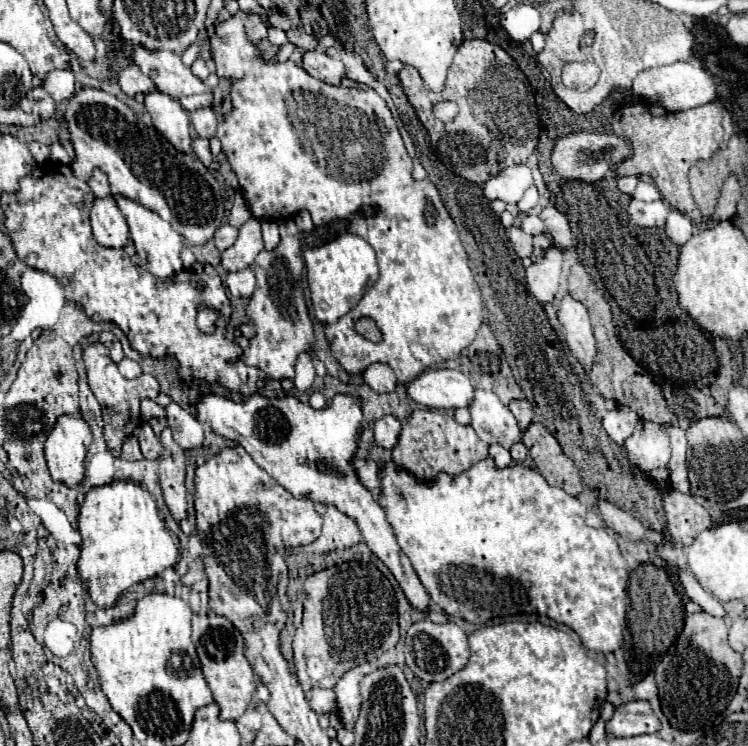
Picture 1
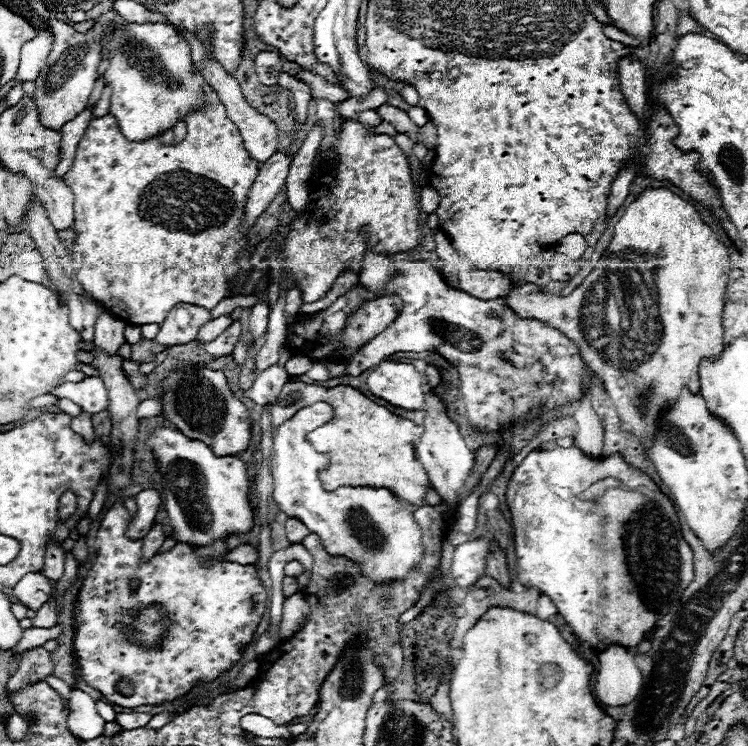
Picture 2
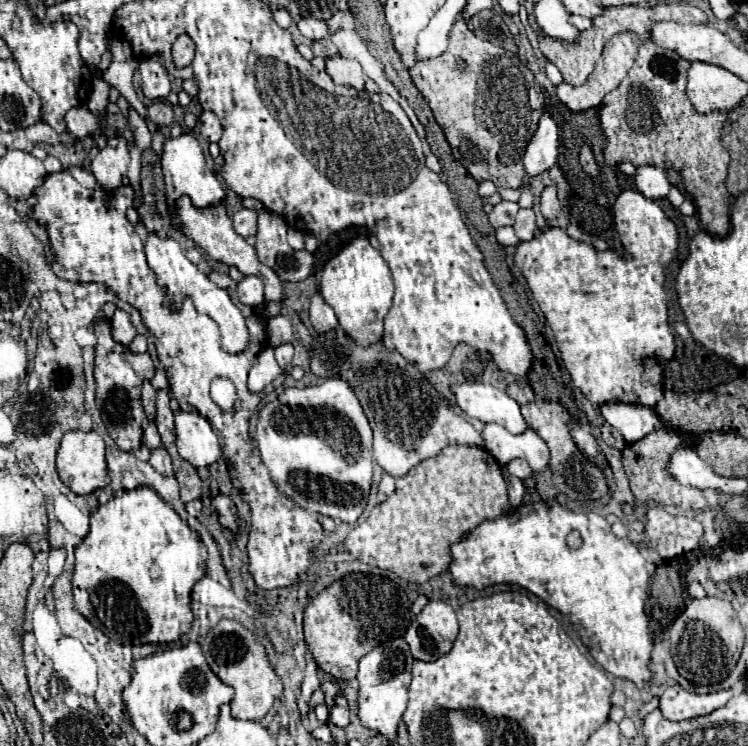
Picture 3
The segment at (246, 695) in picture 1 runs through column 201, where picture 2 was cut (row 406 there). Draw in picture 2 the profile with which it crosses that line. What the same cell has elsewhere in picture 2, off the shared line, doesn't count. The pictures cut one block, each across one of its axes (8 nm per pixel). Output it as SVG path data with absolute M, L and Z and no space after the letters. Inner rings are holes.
M644 188L636 198L634 202L630 202L630 206L626 208L624 216L618 220L616 228L614 228L614 236L612 236L612 242L608 244L608 248L604 250L604 256L602 260L598 262L598 266L604 266L604 268L596 268L594 272L588 274L588 278L566 298L560 298L560 296L544 296L540 292L540 288L536 288L534 284L524 284L524 286L512 286L510 292L506 296L502 296L506 300L506 304L522 318L538 318L538 320L550 320L550 326L552 328L558 328L560 332L564 332L564 336L568 336L572 342L576 342L576 348L580 350L580 356L586 360L586 364L590 364L590 368L604 380L604 386L606 386L606 392L608 396L612 398L616 410L618 410L618 416L622 422L626 422L628 426L628 432L632 432L642 446L646 446L652 438L654 438L654 430L656 430L656 420L658 420L658 414L660 410L666 406L666 404L672 404L680 390L686 386L688 390L692 392L698 392L700 388L700 376L698 376L698 364L700 375L700 360L704 356L716 356L720 354L722 346L724 346L724 328L722 328L722 310L724 310L724 294L726 294L726 284L728 284L728 274L730 274L730 256L728 256L728 250L726 246L716 238L714 230L710 226L706 226L698 214L698 210L682 200L680 196L676 196L672 190L668 188ZM620 382L626 382L626 386L622 388ZM622 412L622 414L620 414Z

